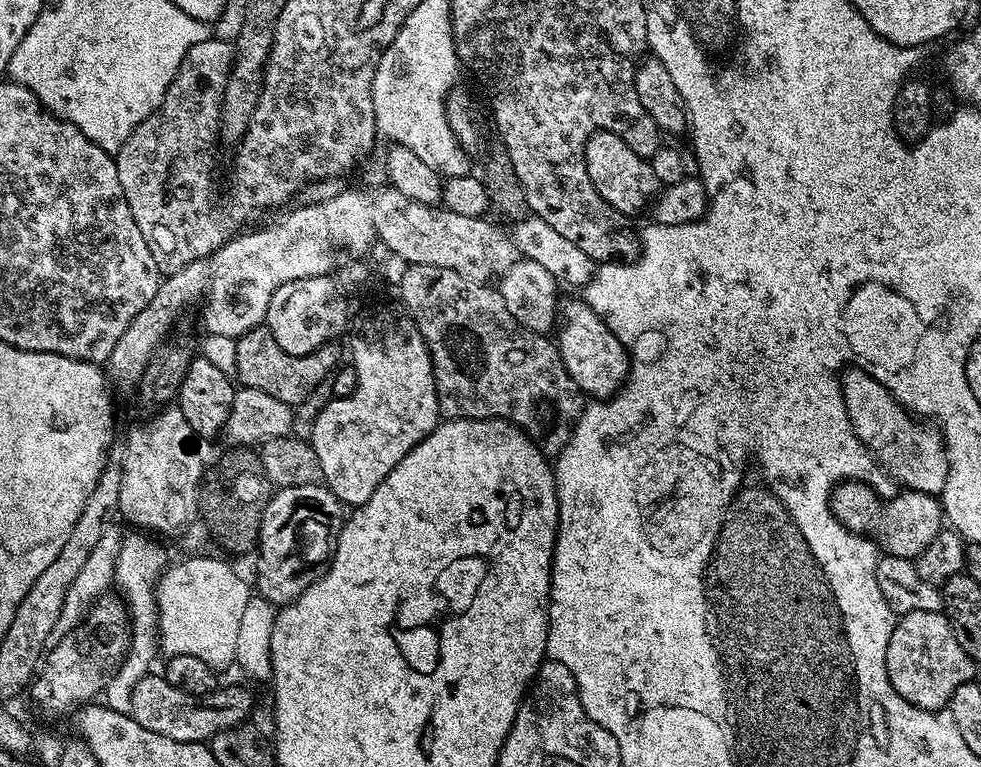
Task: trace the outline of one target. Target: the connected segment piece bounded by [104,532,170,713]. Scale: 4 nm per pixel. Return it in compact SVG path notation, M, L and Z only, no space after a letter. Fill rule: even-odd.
M142 532L126 534L122 539L121 548L116 560L114 584L127 602L130 617L130 634L128 654L112 677L109 677L104 687L104 702L119 713L129 713L131 710L131 694L134 686L153 669L153 662L159 655L159 624L156 602L156 586L160 576L170 562L165 548L152 540L153 537Z

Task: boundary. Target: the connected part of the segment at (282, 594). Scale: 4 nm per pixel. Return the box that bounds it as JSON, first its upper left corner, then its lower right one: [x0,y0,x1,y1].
[255,484,346,606]

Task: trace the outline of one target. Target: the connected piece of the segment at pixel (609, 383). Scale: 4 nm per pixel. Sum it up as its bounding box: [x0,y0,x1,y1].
[558,299,630,398]

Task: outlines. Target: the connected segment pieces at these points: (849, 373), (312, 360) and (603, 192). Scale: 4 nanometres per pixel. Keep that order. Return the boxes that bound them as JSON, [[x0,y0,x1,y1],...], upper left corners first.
[[840,367,948,493],[235,326,341,406],[584,132,662,217]]

